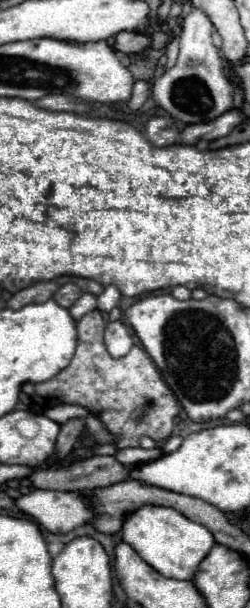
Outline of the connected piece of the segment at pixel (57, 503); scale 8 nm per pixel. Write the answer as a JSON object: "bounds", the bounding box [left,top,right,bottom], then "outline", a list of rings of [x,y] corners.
{"bounds":[16,490,94,534],"outline":[[[32,490],[20,496],[16,506],[52,534],[64,534],[94,520],[92,508],[84,504],[78,492]]]}

